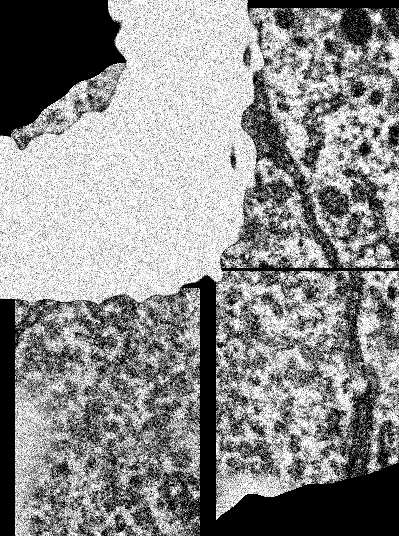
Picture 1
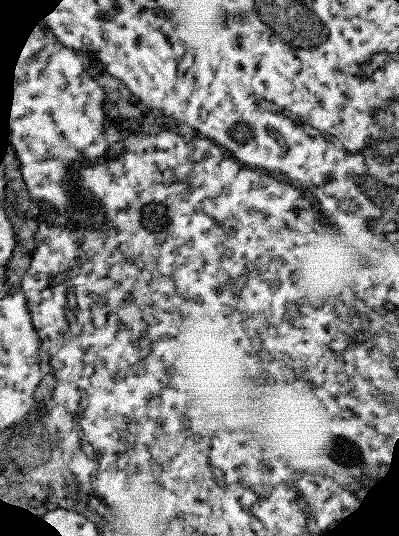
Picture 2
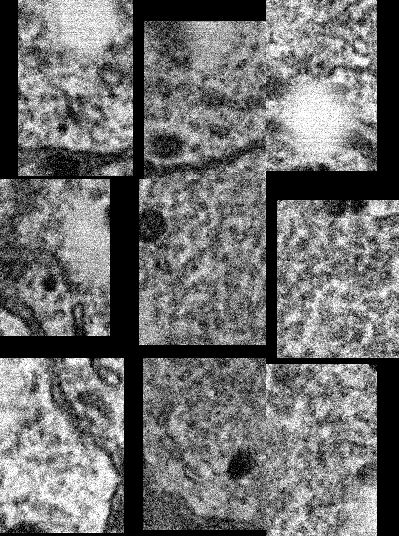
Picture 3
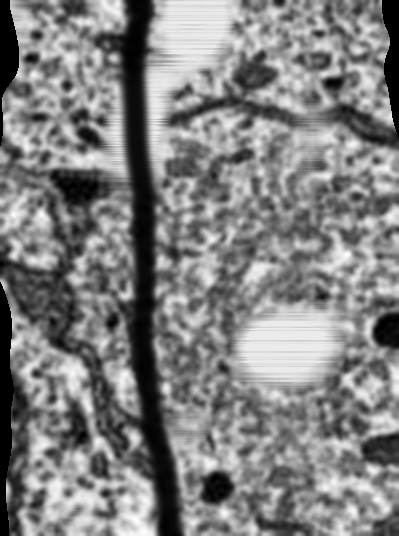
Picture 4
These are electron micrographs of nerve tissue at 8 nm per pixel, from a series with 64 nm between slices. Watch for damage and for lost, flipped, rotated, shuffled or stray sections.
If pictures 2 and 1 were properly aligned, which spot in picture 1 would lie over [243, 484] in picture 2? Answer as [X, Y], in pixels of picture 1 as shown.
[110, 482]

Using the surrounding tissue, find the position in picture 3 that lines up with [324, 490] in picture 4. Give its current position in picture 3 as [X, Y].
[324, 515]

